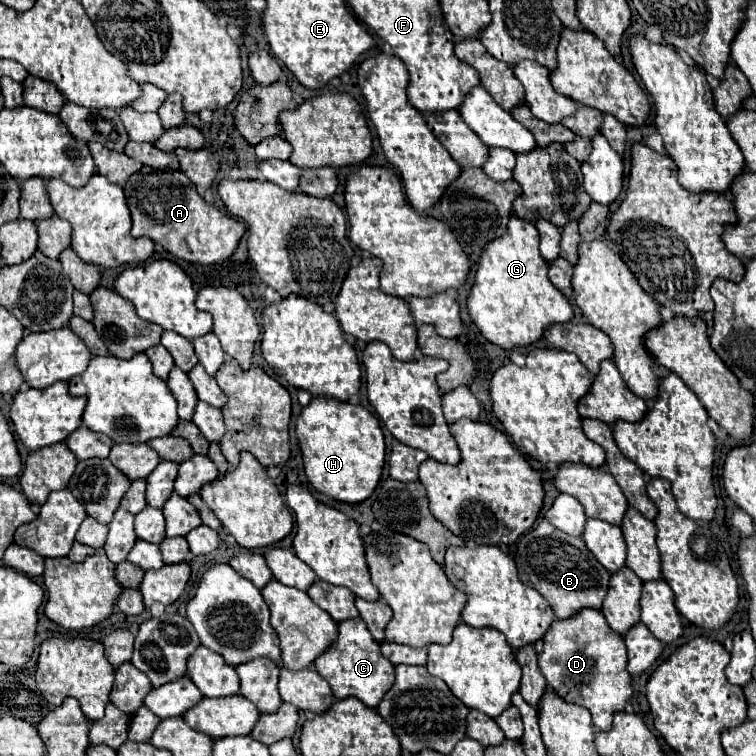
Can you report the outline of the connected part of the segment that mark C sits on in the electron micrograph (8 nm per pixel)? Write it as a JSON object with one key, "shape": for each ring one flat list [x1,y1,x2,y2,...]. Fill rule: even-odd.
{"shape":[[360,617,338,621,338,635,334,643,316,657,314,669,322,679,328,681,336,699,356,697,368,707,376,707,384,693,394,683,394,665,380,653,380,643,368,633,368,627]]}

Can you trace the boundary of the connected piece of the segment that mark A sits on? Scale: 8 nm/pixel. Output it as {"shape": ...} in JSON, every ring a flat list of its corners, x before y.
{"shape":[[182,171,134,173,124,185,124,195,132,215,132,237,150,237,168,253,188,263,212,265,228,259,246,231,240,219,206,203]]}

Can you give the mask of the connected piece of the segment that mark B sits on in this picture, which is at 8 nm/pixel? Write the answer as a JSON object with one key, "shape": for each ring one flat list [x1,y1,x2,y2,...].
{"shape":[[546,519,538,521,528,533,518,539,514,561,520,581,540,591,552,605,552,611,558,619,568,619,582,607,602,607,610,573,596,561,596,557,586,549,580,537,562,533]]}

